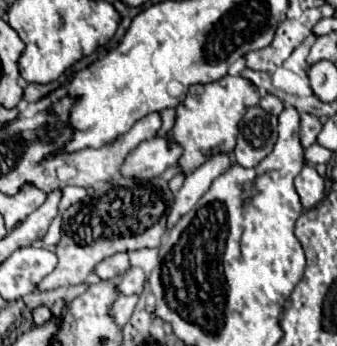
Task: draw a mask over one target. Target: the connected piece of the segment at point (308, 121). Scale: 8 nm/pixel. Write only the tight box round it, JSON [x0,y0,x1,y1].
[301,114,321,148]

